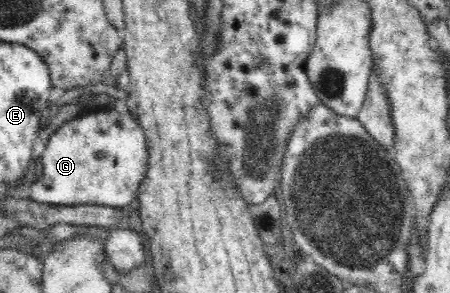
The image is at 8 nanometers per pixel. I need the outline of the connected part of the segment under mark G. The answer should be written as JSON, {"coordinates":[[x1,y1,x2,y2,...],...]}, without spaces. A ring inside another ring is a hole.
{"coordinates":[[115,108,77,115,67,120,51,135,42,155,43,175,29,189,29,199,39,204,72,206,97,204,115,208,127,208,135,199,149,163,147,140,139,122,128,113,122,114]]}

